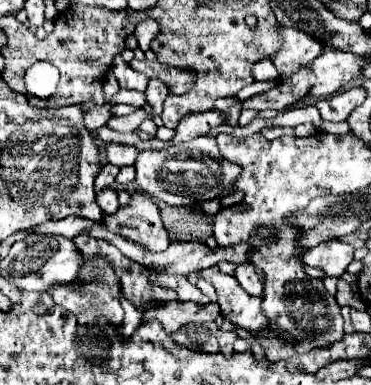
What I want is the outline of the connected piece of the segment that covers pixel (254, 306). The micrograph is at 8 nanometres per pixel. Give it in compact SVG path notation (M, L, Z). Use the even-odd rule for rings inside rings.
M217 267L205 269L199 273L205 281L209 281L219 297L219 307L223 319L235 323L241 329L251 333L259 333L269 329L269 321L261 311L261 297L251 297L243 287L239 287L235 277L223 275Z

